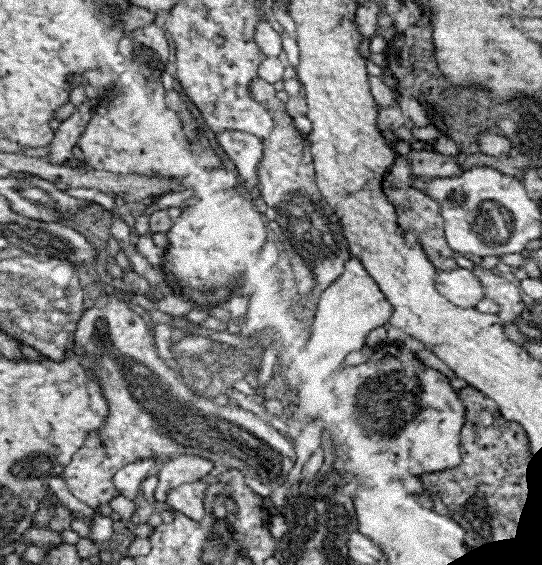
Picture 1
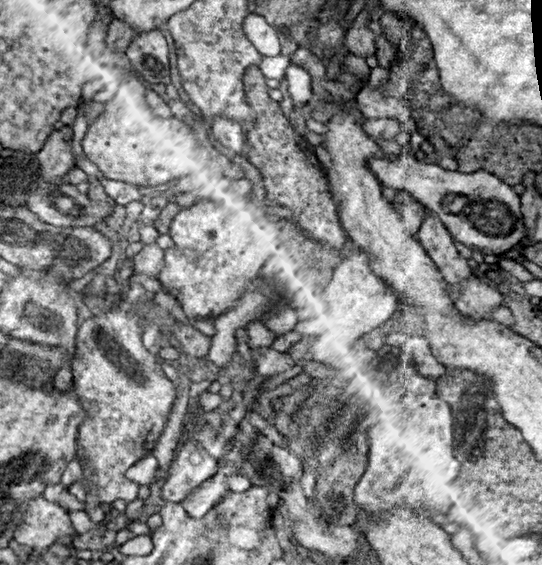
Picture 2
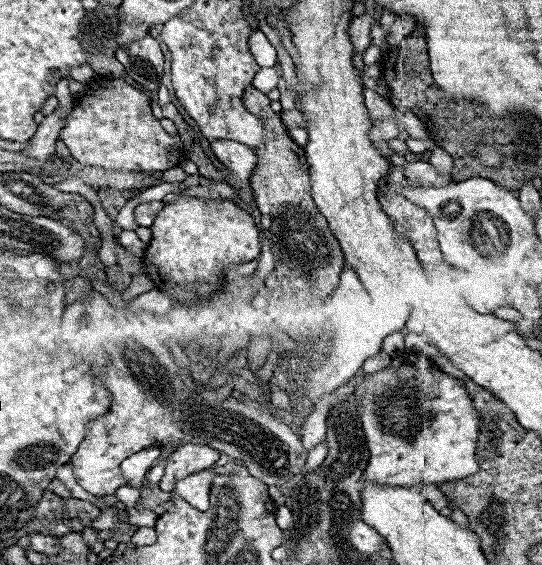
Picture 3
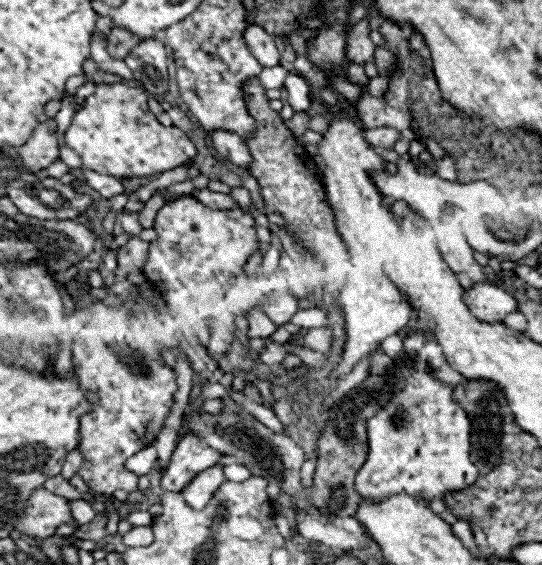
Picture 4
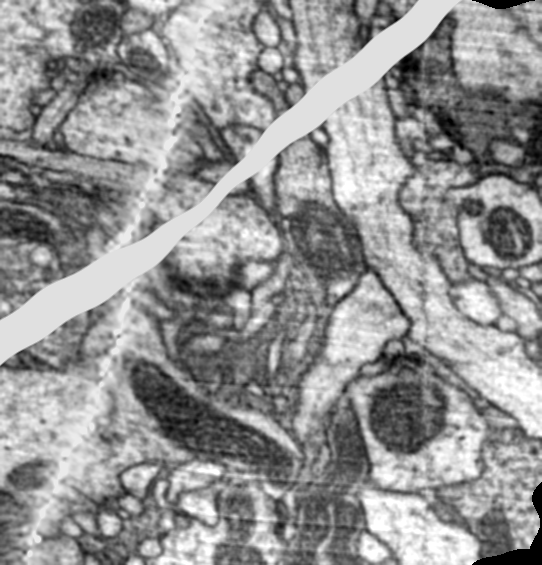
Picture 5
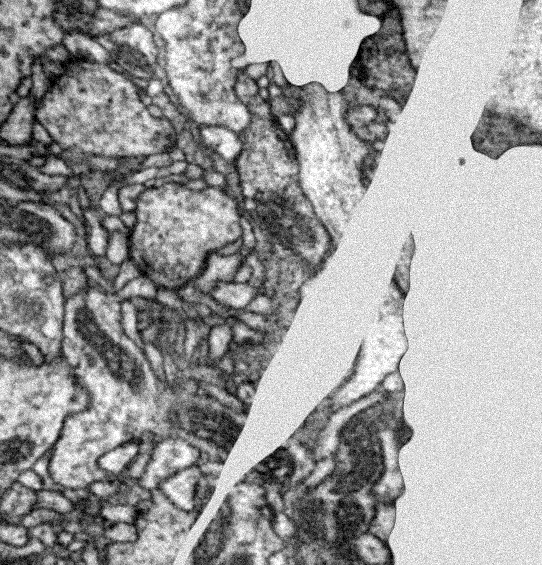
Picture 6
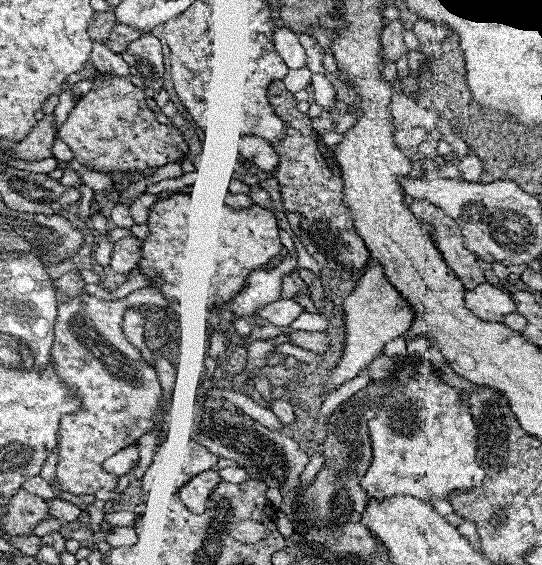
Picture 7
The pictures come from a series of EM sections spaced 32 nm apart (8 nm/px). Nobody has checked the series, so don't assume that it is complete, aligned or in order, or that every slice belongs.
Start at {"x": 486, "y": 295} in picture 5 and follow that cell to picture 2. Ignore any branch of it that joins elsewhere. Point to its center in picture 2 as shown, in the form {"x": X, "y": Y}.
{"x": 475, "y": 301}

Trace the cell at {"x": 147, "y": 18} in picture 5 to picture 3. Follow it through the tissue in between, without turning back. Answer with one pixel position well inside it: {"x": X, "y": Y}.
{"x": 128, "y": 32}

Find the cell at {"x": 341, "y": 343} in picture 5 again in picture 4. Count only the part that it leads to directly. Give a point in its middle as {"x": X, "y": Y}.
{"x": 373, "y": 309}

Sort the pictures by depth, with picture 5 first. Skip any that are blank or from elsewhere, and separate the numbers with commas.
5, 1, 3, 6, 7, 4, 2

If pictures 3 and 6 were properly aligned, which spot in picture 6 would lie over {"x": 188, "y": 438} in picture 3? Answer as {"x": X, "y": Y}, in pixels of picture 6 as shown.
{"x": 166, "y": 435}

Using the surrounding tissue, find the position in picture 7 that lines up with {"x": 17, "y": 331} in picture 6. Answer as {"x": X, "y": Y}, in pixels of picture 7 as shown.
{"x": 6, "y": 331}

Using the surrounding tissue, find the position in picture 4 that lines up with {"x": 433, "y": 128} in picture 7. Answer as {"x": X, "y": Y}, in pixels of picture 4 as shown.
{"x": 406, "y": 126}

